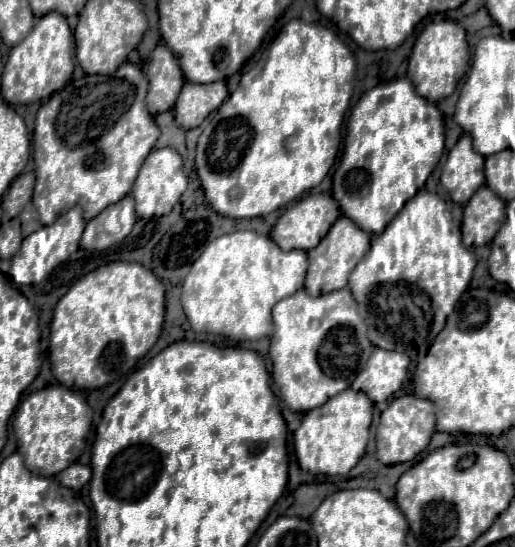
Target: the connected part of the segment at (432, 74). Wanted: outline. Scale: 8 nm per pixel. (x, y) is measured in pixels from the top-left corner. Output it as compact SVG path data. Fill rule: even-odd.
M451 20L431 22L419 34L413 52L409 56L407 78L413 82L419 96L437 102L447 98L457 88L457 82L465 76L469 66L469 46L465 40L465 30Z

